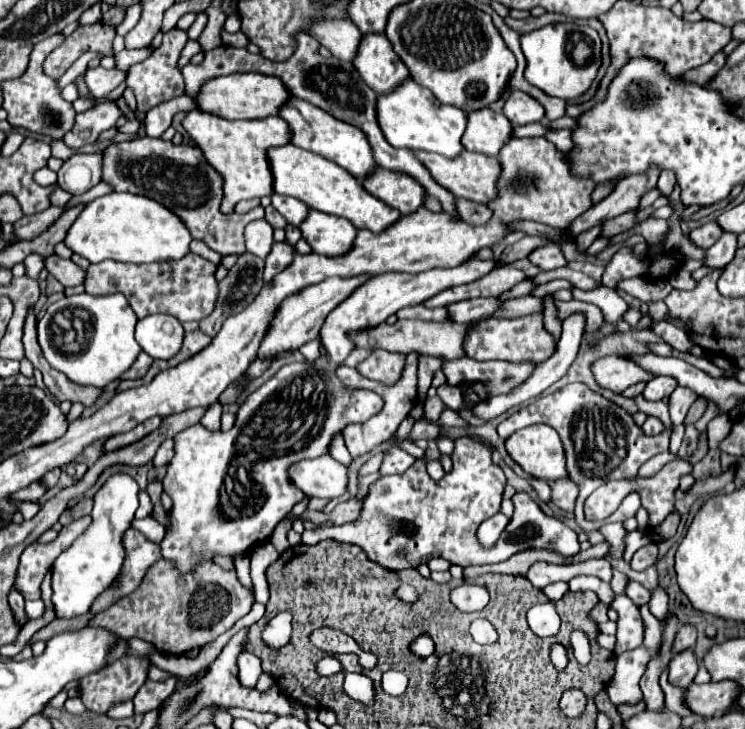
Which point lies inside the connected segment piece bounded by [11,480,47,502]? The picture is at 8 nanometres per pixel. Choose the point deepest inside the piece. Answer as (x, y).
(32, 493)

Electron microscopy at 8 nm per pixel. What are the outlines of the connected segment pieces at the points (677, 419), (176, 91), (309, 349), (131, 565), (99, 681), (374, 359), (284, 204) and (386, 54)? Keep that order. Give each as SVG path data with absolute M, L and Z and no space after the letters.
M677 386L675 392L669 396L669 414L673 424L683 424L689 406L697 400L697 394L693 390L687 390L683 386Z
M173 28L171 32L163 34L161 46L147 60L131 66L129 76L127 76L127 86L137 96L137 110L147 112L153 106L157 106L159 102L165 102L165 100L171 100L171 98L185 94L185 82L183 82L181 70L177 70L177 60L179 60L179 54L181 54L185 44L187 44L187 32Z
M311 340L305 346L299 348L299 352L305 356L305 360L315 360L319 358L319 340Z
M129 528L123 536L123 546L127 550L127 558L123 564L123 570L119 574L119 582L115 588L105 590L93 604L91 612L97 614L105 608L109 608L111 602L119 600L121 596L127 596L129 592L133 592L143 576L147 574L149 566L153 566L157 560L161 560L161 548L157 544L153 544L151 540L147 540L139 530Z
M132 638L128 640L129 656L113 662L111 666L105 666L103 670L95 672L95 674L89 674L81 680L81 688L83 688L83 704L89 708L89 710L95 710L95 712L107 712L111 708L113 702L123 702L123 700L129 700L135 696L135 692L143 686L143 682L147 680L147 668L151 666L147 662L147 658L143 658L147 652L155 650L151 644L143 642L139 638Z
M373 350L371 356L357 366L357 370L371 380L389 384L389 382L399 380L403 366L405 366L403 354L395 354L395 352L387 352L387 350Z
M273 194L273 208L291 224L299 228L299 222L303 222L303 218L307 218L309 208L303 206L303 202L299 202L297 198L287 198L287 196L279 196Z
M365 34L361 38L353 66L369 88L377 94L393 90L409 76L401 58L393 52L385 34Z

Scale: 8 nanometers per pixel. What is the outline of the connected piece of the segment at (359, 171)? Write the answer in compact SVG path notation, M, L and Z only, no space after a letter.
M293 96L279 108L277 116L283 118L287 122L287 126L291 126L291 134L293 134L291 144L335 162L337 166L341 166L349 174L353 174L357 180L365 178L365 174L371 172L371 168L375 164L371 148L367 144L365 134L361 130L357 130L355 126L341 122L341 120L333 118L331 114L327 114L325 110L319 110L317 106L311 106L309 102L303 102Z

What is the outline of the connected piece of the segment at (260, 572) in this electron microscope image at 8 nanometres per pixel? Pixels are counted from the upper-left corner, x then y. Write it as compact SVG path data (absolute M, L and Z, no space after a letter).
M263 542L263 546L257 546L251 556L251 582L253 582L253 594L255 600L265 604L269 600L269 586L267 586L267 568L277 560L277 550L271 542Z

